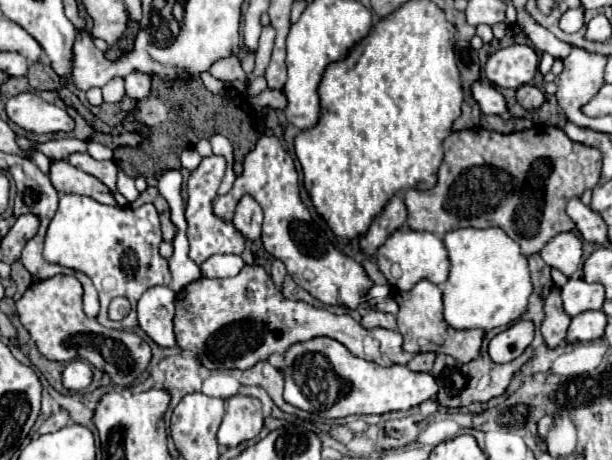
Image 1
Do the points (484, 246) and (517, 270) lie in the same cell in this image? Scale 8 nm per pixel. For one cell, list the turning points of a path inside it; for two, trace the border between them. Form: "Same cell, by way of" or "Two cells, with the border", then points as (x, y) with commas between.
Same cell, by way of (500, 259)

